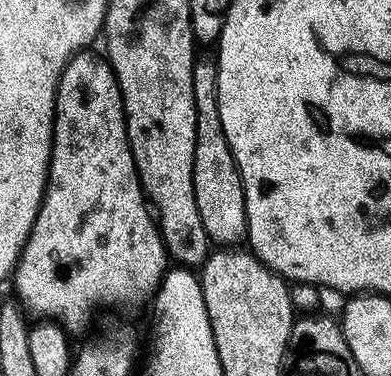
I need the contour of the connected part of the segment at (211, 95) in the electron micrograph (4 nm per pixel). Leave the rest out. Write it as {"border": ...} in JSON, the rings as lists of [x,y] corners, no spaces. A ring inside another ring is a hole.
{"border":[[[200,54],[193,65],[193,105],[197,109],[197,145],[193,149],[193,193],[197,201],[197,209],[201,213],[201,225],[205,225],[205,233],[212,244],[223,249],[231,249],[247,239],[247,202],[243,192],[243,178],[239,172],[237,161],[229,149],[229,141],[225,137],[225,129],[221,129],[221,113],[217,109],[217,77],[219,69],[214,58]]]}

